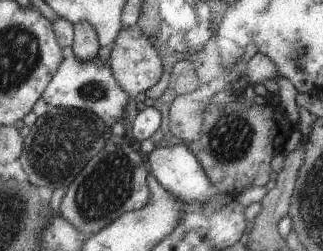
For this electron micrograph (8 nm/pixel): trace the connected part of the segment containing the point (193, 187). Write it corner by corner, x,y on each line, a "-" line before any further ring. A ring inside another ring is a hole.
160,143
148,154
149,170
153,172
155,180
178,201
182,203
195,203
200,206
213,195
207,192
209,185
208,177
201,168
200,161
185,145
169,145

